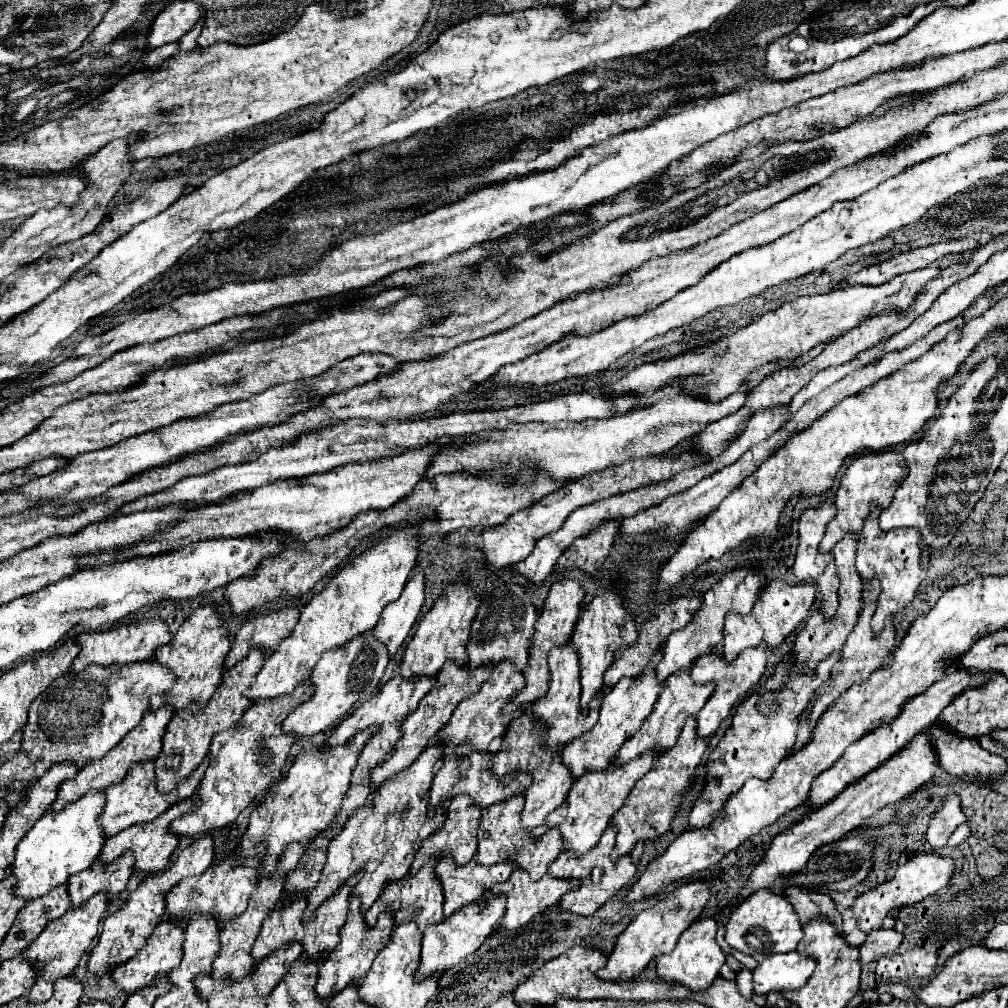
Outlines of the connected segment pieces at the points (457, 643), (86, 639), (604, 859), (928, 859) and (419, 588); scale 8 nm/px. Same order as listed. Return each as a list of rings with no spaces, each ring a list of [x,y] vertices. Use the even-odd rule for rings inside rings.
[[[457,582],[455,586],[447,588],[443,596],[435,602],[435,606],[423,616],[415,636],[407,644],[403,660],[399,664],[401,676],[403,678],[435,676],[445,660],[453,660],[457,666],[465,666],[467,664],[465,644],[469,640],[469,628],[471,628],[471,620],[475,618],[477,606],[479,606],[479,598],[467,586]]]
[[[143,620],[135,624],[121,624],[119,628],[107,630],[107,632],[85,632],[77,636],[77,644],[81,648],[79,656],[75,658],[71,672],[81,672],[85,670],[87,664],[95,662],[101,666],[111,666],[111,664],[131,664],[131,662],[141,662],[153,658],[153,652],[167,644],[171,640],[171,634],[167,630],[167,624],[163,620]]]
[[[607,828],[603,832],[599,844],[593,850],[589,850],[589,854],[579,858],[581,870],[575,870],[575,878],[579,880],[579,888],[561,898],[561,902],[559,902],[561,910],[571,912],[571,914],[579,914],[579,916],[593,916],[609,898],[613,898],[623,886],[627,886],[631,882],[631,878],[637,872],[637,866],[631,862],[629,856],[623,856],[617,862],[611,862],[609,854],[611,854],[613,846],[615,846],[615,830]]]
[[[917,854],[913,856],[913,860],[909,860],[907,864],[899,866],[897,868],[897,874],[883,882],[883,884],[877,884],[875,888],[867,890],[865,894],[861,894],[859,898],[855,898],[851,910],[857,918],[857,924],[863,932],[871,932],[871,930],[879,930],[883,926],[883,918],[887,916],[887,912],[891,908],[899,908],[903,906],[903,900],[901,896],[907,896],[907,904],[913,904],[915,900],[923,900],[927,898],[929,894],[935,894],[939,888],[943,888],[951,874],[953,874],[953,860],[949,856],[937,856],[937,854]]]
[[[423,574],[413,576],[397,602],[391,602],[383,612],[373,628],[373,638],[387,648],[389,656],[395,656],[401,644],[405,642],[421,606],[423,606]]]

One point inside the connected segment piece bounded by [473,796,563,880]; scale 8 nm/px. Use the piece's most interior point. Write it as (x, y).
(500, 838)

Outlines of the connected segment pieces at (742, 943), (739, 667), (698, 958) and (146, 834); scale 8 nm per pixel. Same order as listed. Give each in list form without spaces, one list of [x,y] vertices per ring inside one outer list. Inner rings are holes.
[[[757,890],[749,898],[745,898],[745,902],[741,902],[733,910],[725,926],[725,940],[729,942],[729,946],[745,954],[751,954],[757,962],[763,962],[765,958],[777,952],[795,950],[801,938],[803,938],[803,930],[797,912],[793,910],[793,906],[789,906],[789,900],[785,896],[773,894],[769,890]]]
[[[763,644],[745,650],[743,654],[739,654],[739,658],[733,664],[725,664],[723,658],[721,658],[721,654],[717,654],[717,652],[705,654],[705,656],[701,656],[701,658],[695,660],[695,664],[693,664],[691,672],[689,672],[691,678],[693,678],[693,682],[697,682],[697,684],[715,682],[713,694],[709,696],[709,700],[705,702],[705,706],[697,714],[697,736],[699,738],[709,738],[711,734],[717,732],[717,728],[721,726],[721,722],[729,716],[733,704],[741,696],[745,696],[745,692],[749,692],[753,684],[757,684],[761,680],[761,676],[765,672],[765,664],[767,664],[767,648]]]
[[[701,918],[693,922],[679,938],[675,950],[671,954],[661,954],[655,958],[657,962],[657,976],[663,982],[671,984],[681,984],[687,986],[693,992],[705,990],[719,974],[719,968],[725,964],[725,954],[715,942],[715,932],[717,932],[717,922],[713,918]]]
[[[189,798],[185,802],[177,802],[177,806],[171,806],[165,814],[161,814],[161,818],[155,818],[153,822],[147,822],[145,826],[129,826],[129,830],[121,830],[121,834],[115,834],[113,838],[105,840],[97,860],[103,864],[109,864],[115,858],[119,858],[121,854],[125,854],[127,850],[131,850],[135,854],[135,872],[137,874],[149,876],[149,874],[163,872],[179,842],[179,838],[175,834],[169,834],[169,822],[173,822],[173,818],[179,818],[181,814],[187,814],[189,810],[193,810],[193,806],[195,806],[195,798]]]

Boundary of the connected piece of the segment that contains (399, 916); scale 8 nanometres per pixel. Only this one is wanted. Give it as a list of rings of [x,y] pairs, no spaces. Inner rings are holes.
[[[437,858],[435,860],[429,860],[416,875],[405,876],[405,878],[391,882],[385,886],[383,894],[379,900],[387,902],[387,906],[383,906],[381,912],[389,912],[391,918],[393,918],[393,928],[397,928],[401,922],[417,922],[417,928],[419,932],[423,934],[427,926],[433,926],[433,924],[439,924],[443,920],[443,914],[441,914],[441,908],[443,906],[443,892],[441,892],[441,884],[433,878],[433,868],[437,864]]]

